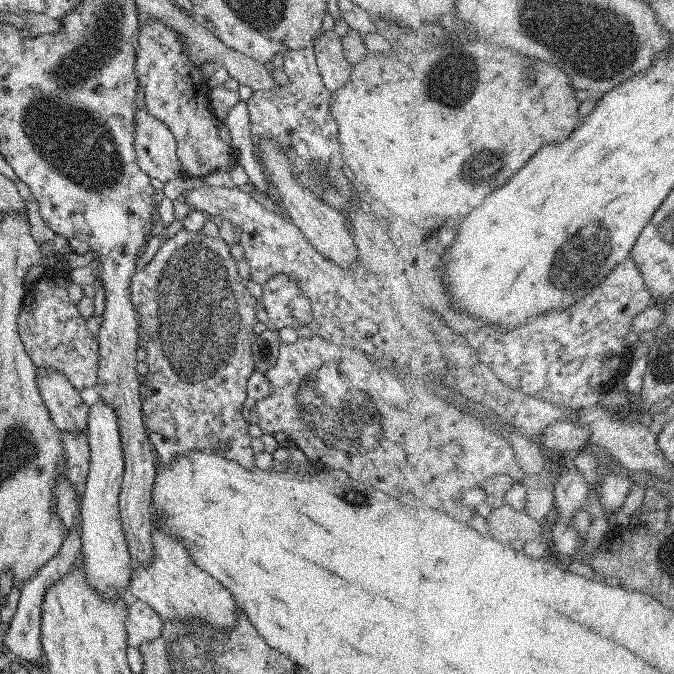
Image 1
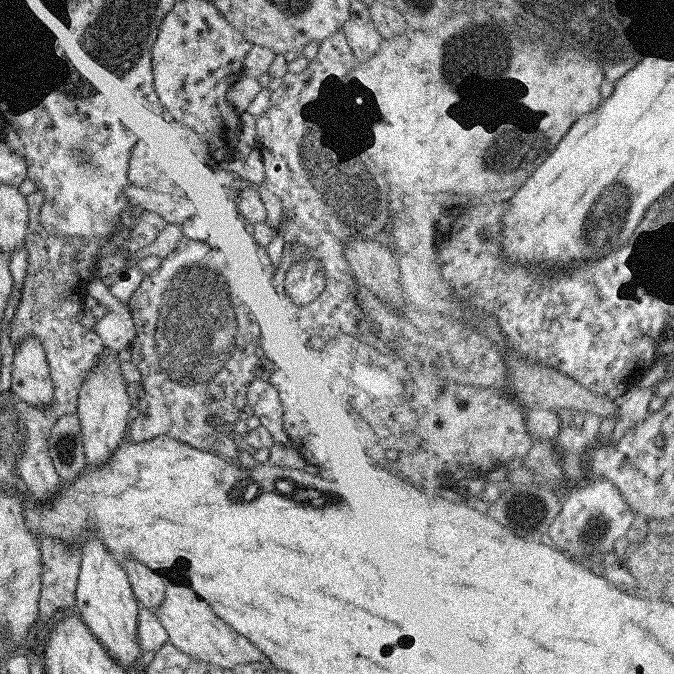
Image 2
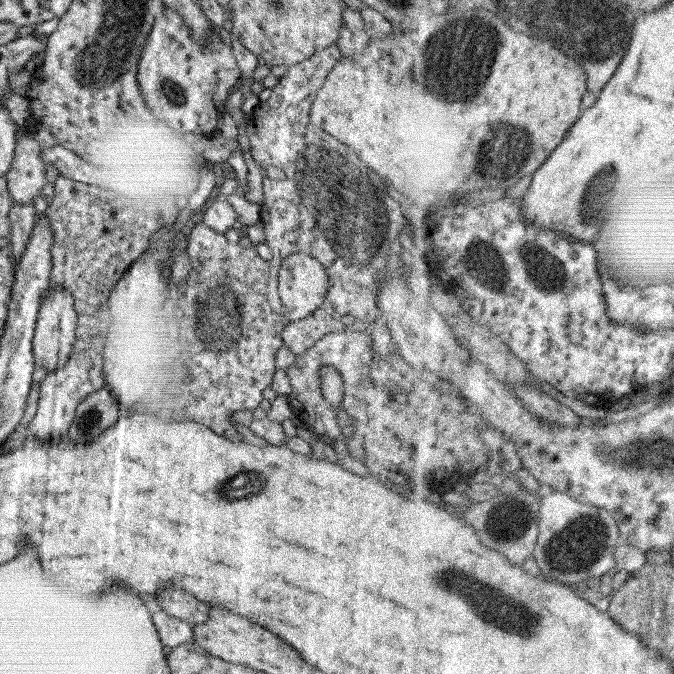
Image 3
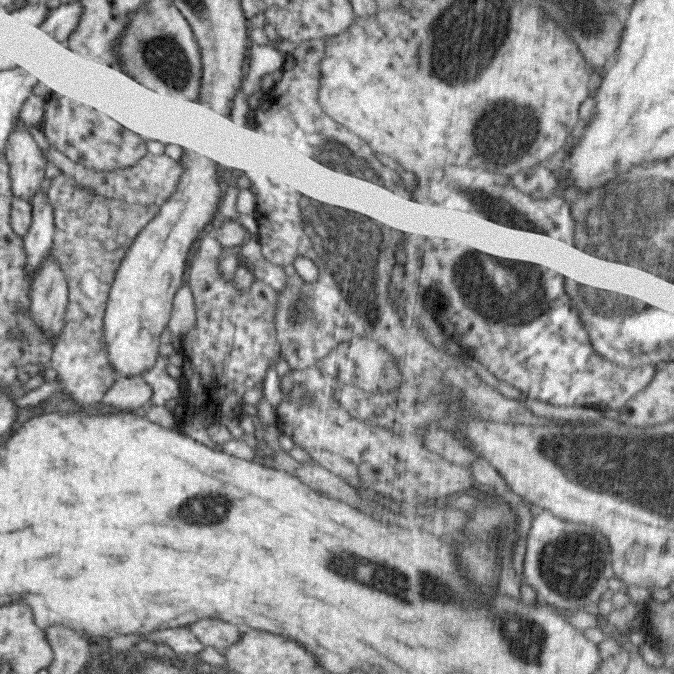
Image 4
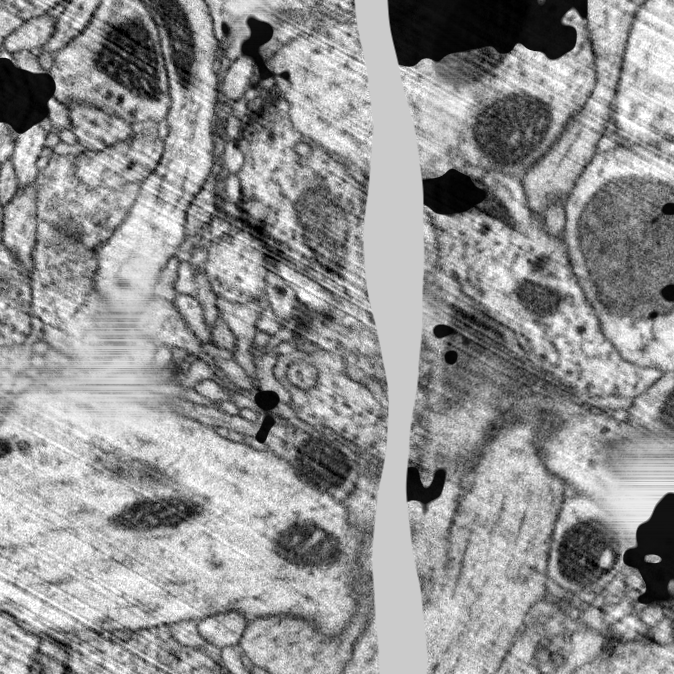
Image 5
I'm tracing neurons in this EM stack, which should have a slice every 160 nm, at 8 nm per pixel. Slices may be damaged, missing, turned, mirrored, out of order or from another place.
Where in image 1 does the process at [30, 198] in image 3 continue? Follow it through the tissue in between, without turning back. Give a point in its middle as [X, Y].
[12, 516]

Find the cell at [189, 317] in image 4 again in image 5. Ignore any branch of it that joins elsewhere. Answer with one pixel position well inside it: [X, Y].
[163, 325]

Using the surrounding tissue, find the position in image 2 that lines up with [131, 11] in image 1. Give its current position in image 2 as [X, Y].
[140, 5]

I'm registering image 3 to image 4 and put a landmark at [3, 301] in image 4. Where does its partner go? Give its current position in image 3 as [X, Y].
[9, 286]

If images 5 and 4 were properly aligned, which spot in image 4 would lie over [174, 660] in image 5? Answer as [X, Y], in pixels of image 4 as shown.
[187, 668]

